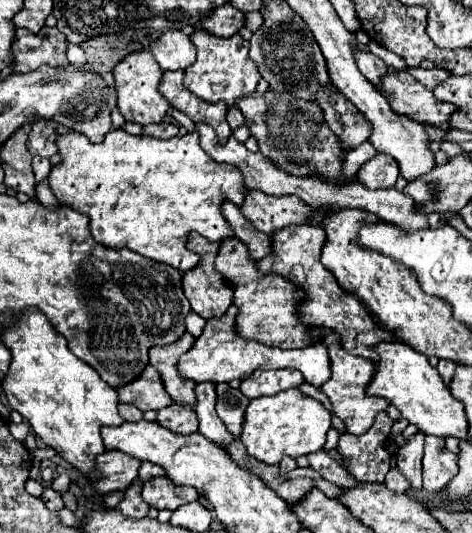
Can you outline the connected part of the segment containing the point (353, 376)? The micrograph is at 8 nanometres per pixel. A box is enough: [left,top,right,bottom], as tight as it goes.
[311,329,387,435]

